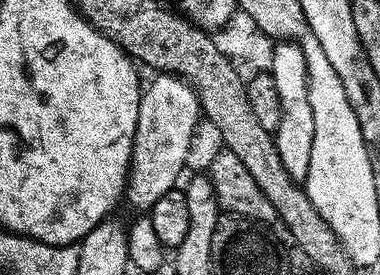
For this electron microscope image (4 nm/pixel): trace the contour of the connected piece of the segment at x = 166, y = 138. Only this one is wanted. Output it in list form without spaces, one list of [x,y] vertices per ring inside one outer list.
[[[157,73],[152,83],[143,87],[138,104],[138,124],[132,141],[132,160],[126,179],[126,202],[151,211],[160,197],[177,185],[176,177],[188,158],[196,125],[202,122],[200,97],[196,89],[178,74]]]

